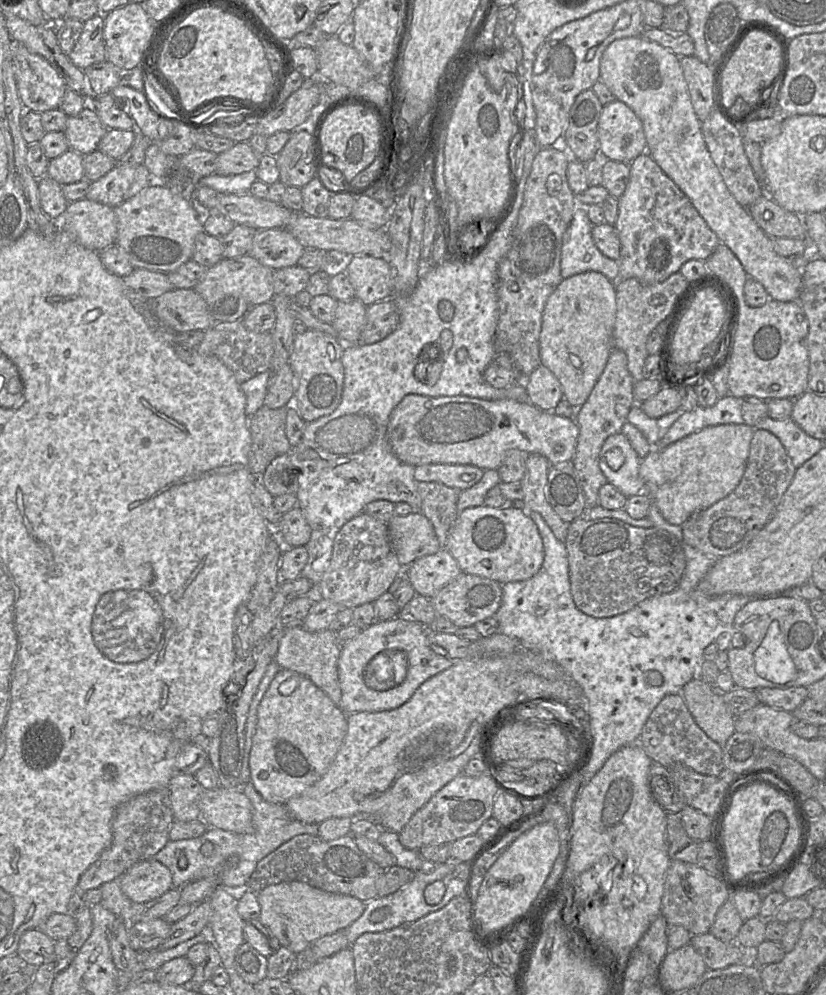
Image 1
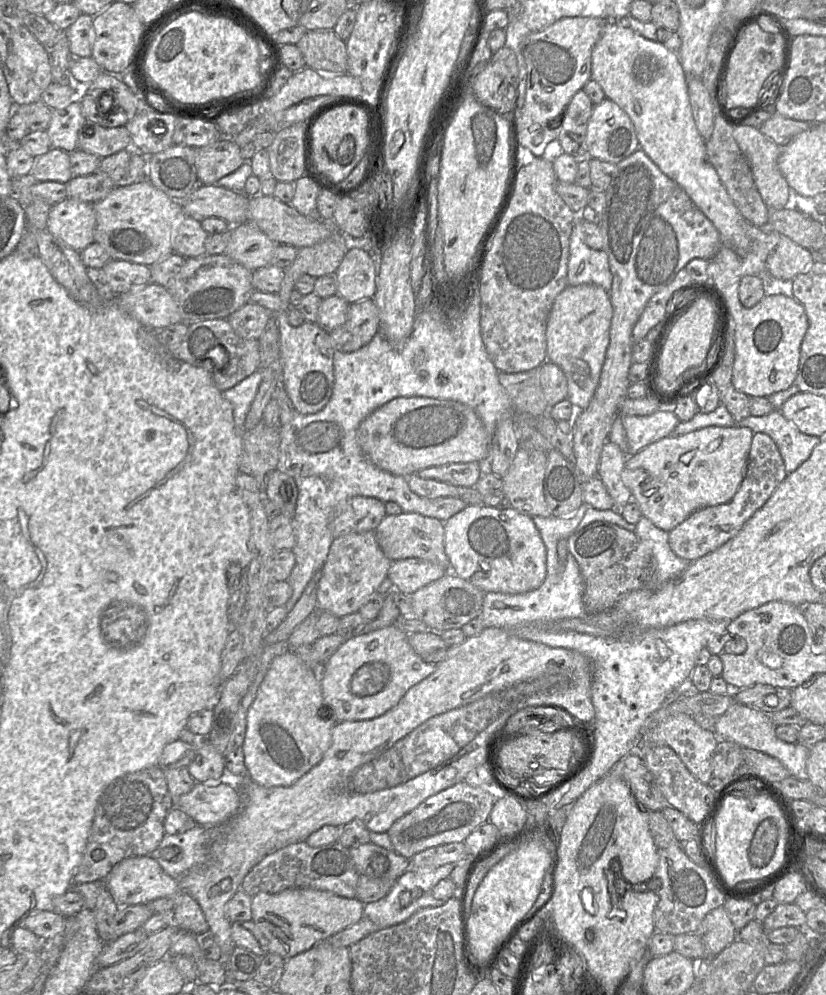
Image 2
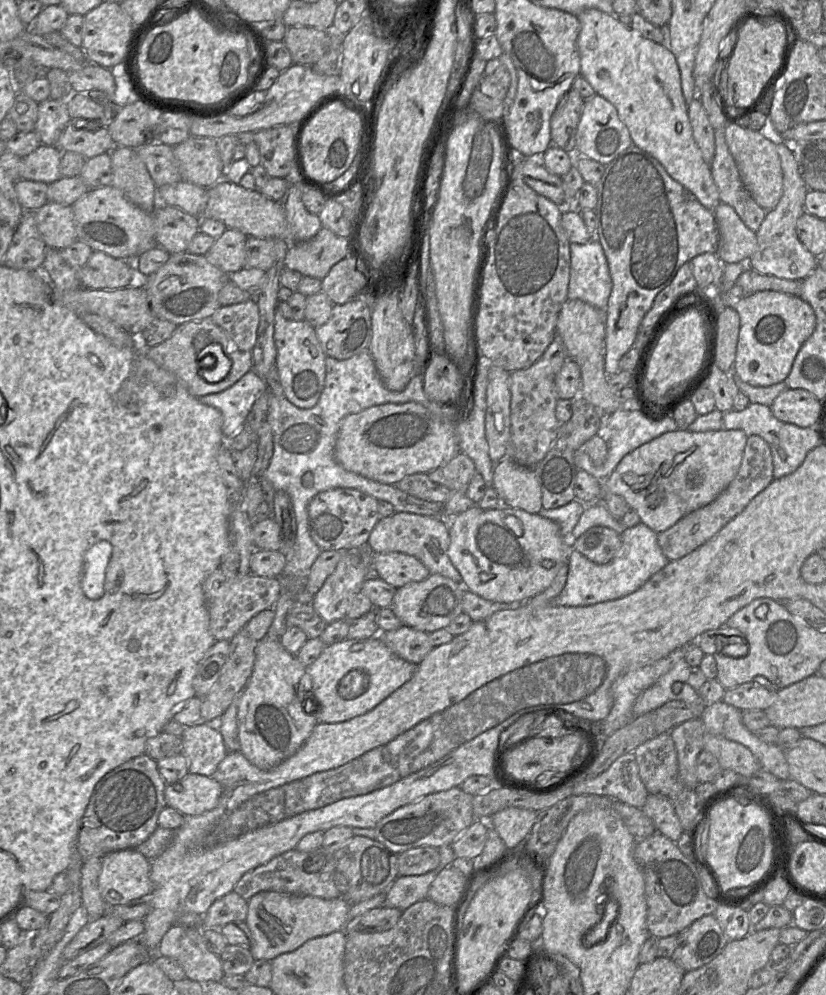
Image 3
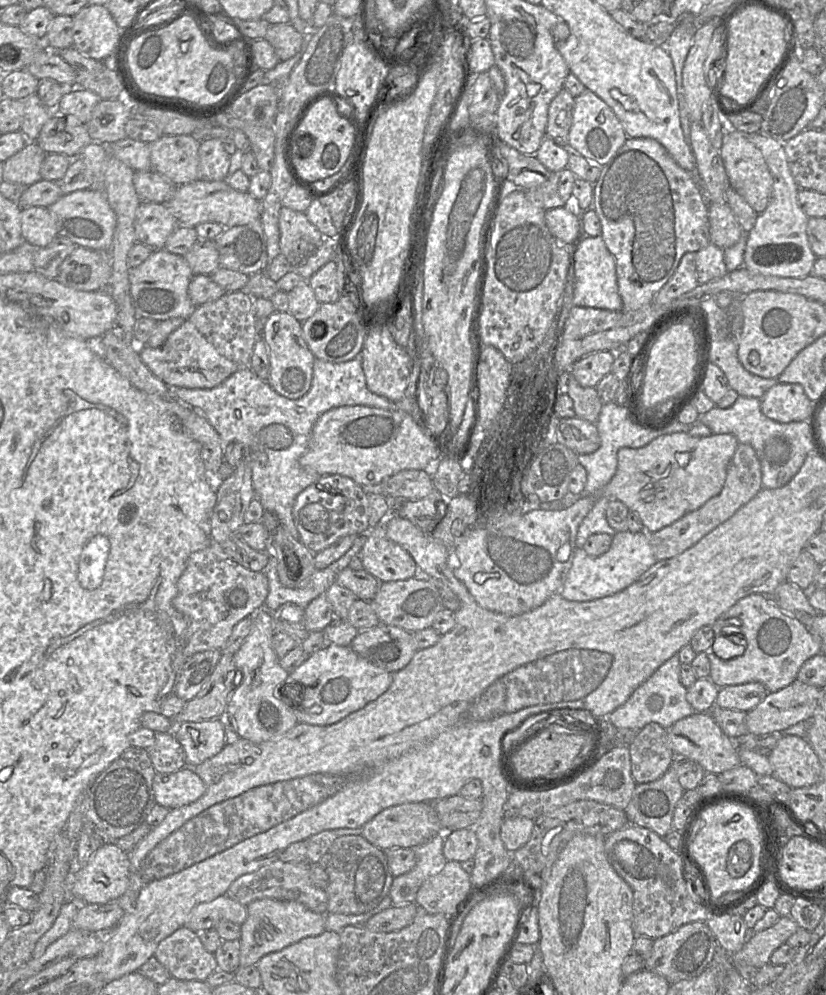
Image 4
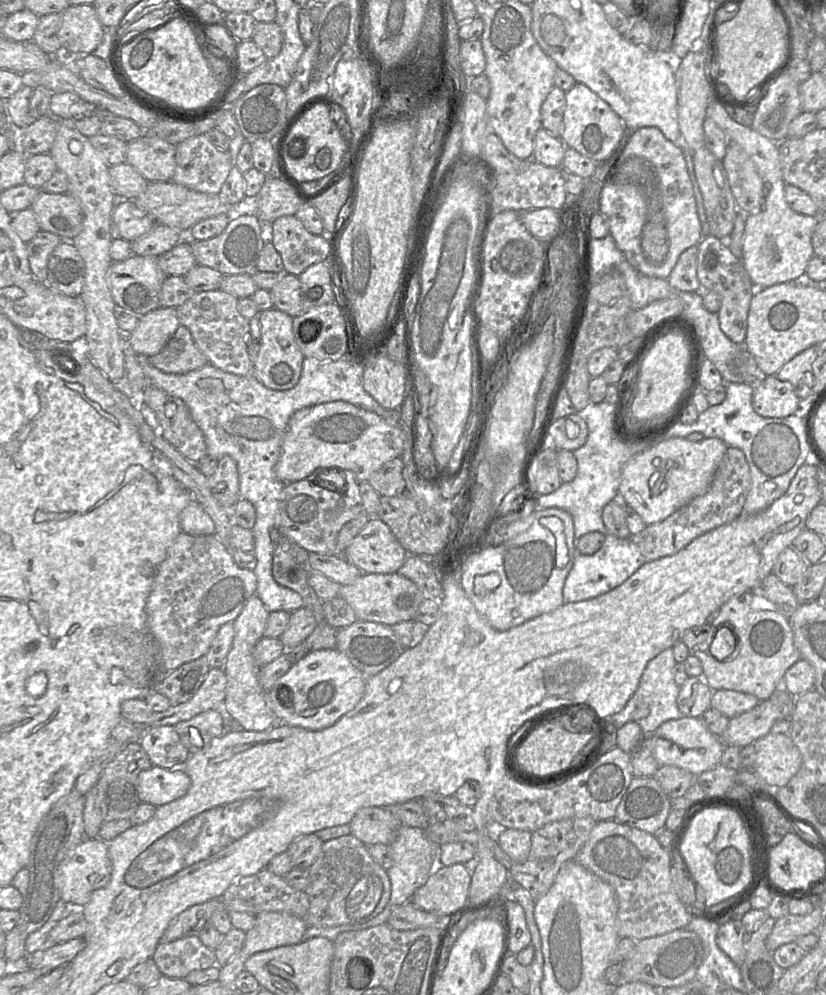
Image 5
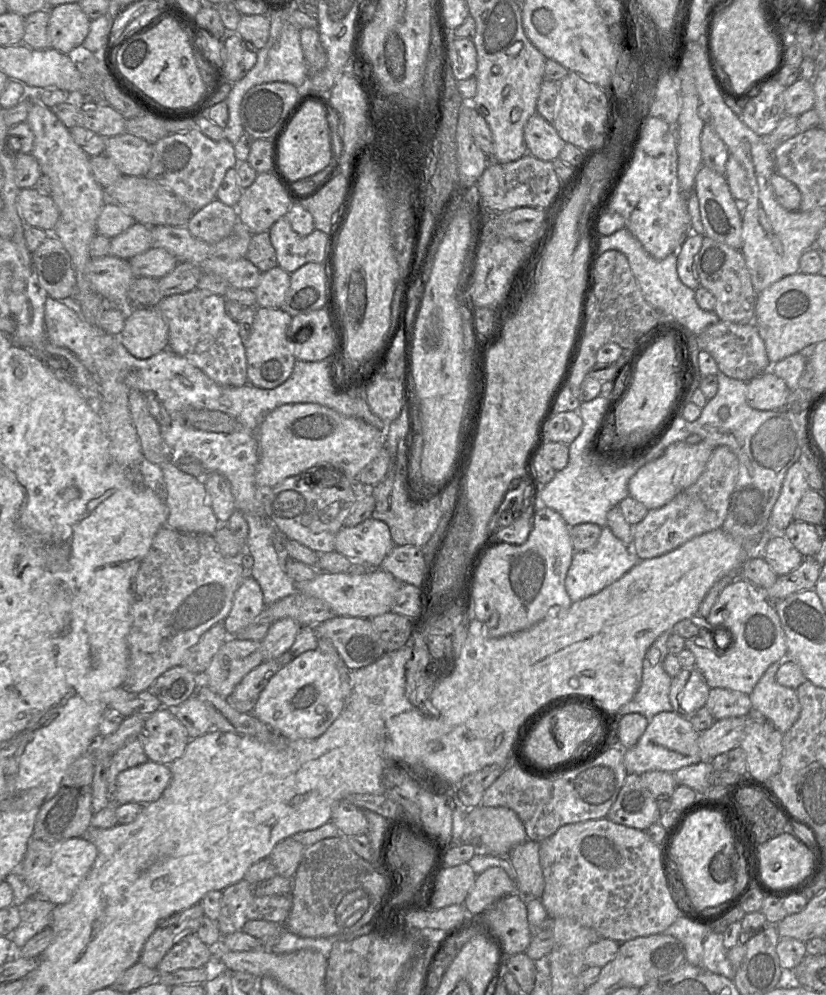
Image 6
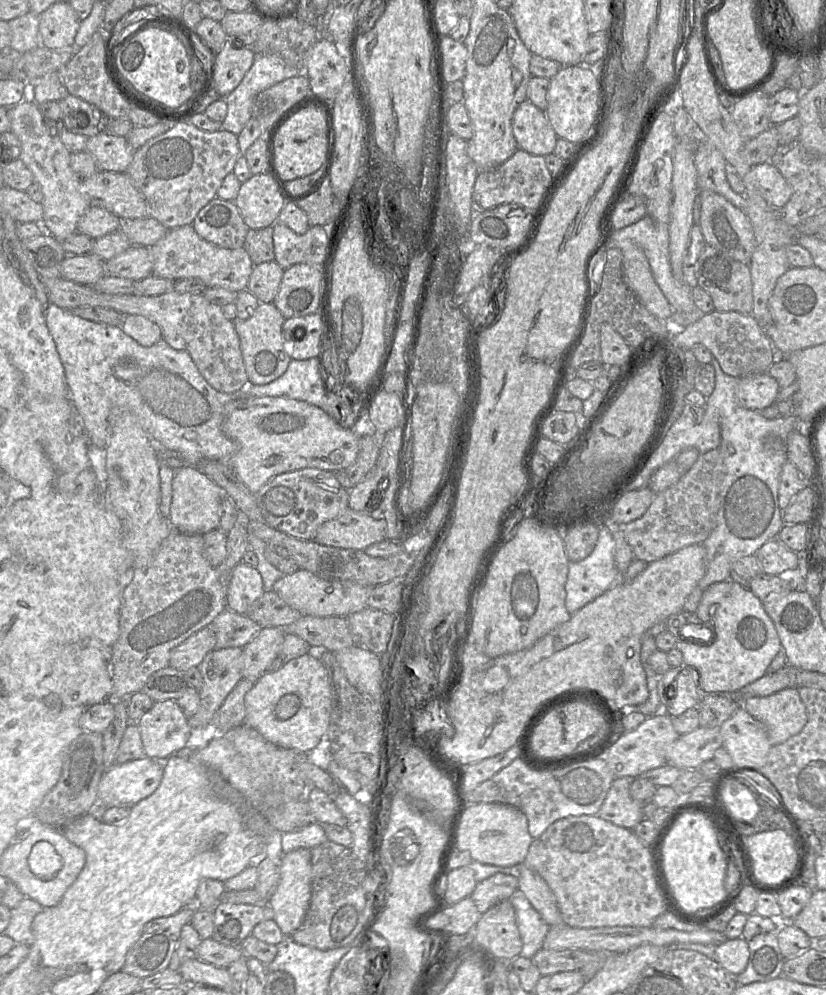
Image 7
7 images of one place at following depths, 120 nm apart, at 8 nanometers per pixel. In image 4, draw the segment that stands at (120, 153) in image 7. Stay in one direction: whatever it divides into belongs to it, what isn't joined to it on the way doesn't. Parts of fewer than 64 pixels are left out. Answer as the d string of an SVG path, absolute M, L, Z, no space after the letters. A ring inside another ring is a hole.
M163 135L159 139L150 142L152 169L171 179L177 186L198 180L200 142L191 135Z

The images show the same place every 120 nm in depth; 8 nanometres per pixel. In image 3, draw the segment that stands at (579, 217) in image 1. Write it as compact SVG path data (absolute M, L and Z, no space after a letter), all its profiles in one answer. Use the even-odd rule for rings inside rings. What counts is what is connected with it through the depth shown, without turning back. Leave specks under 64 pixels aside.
M596 238L580 243L570 243L570 277L567 298L579 299L605 310L612 291L612 279L608 262L600 242Z

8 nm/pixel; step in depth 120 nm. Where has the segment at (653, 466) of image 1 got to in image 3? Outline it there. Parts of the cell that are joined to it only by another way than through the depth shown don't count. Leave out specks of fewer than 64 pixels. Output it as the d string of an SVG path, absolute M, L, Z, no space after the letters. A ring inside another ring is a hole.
M677 429L675 431L663 433L657 438L637 447L633 451L626 454L617 464L613 472L604 481L601 481L602 502L604 492L610 492L619 495L625 499L630 508L634 509L637 512L640 517L640 522L647 525L656 533L663 532L676 524L687 514L714 501L728 487L728 485L738 473L748 437L749 436L747 436L743 430L712 430L705 432L692 432L688 429Z

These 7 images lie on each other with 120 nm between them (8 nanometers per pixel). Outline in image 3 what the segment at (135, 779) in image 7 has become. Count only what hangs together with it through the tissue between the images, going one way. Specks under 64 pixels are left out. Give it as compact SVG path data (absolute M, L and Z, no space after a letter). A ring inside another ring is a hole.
M188 772L180 781L165 786L165 800L169 807L184 816L197 816L214 809L223 789L212 777Z

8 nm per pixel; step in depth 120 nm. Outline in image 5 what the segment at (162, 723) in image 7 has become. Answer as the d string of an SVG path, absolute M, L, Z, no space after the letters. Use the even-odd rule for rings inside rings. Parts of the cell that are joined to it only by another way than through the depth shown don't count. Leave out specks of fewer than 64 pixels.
M172 725L147 729L140 739L152 765L164 769L182 769L189 751Z

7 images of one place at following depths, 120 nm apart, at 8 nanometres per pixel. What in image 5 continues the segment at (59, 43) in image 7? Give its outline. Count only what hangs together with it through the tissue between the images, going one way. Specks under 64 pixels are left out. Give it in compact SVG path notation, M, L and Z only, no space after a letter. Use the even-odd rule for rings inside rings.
M92 4L70 5L61 13L58 37L62 54L90 54L102 42L105 27Z

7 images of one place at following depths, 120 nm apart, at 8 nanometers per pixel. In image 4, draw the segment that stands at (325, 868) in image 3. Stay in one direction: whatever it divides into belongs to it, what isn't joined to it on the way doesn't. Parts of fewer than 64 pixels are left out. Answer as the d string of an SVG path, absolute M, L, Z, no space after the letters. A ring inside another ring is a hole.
M278 859L255 872L240 876L231 884L226 895L245 906L258 899L271 898L296 901L314 912L326 914L328 895L324 889L313 885L310 872L311 864L307 861L294 863Z

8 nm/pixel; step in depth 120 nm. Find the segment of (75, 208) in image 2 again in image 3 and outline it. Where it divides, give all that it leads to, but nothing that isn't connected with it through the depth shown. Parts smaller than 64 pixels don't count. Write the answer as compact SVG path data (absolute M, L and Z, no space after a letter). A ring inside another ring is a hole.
M47 202L35 210L38 231L48 248L63 249L77 240L72 207Z

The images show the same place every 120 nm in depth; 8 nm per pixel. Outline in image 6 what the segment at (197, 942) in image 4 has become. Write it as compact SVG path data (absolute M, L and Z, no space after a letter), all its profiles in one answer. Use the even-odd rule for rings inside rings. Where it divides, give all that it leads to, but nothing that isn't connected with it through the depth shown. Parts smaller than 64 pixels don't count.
M190 934L175 944L157 966L159 973L179 969L210 967L213 965L213 948L204 944L196 934Z

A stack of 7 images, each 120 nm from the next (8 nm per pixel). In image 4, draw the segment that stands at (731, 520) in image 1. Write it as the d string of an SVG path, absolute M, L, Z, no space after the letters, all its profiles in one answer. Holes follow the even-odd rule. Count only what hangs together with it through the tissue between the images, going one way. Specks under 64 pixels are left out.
M739 443L728 466L724 486L716 496L674 523L656 532L648 533L648 540L657 561L675 557L695 545L706 534L728 520L762 488L761 465L754 448L749 444Z

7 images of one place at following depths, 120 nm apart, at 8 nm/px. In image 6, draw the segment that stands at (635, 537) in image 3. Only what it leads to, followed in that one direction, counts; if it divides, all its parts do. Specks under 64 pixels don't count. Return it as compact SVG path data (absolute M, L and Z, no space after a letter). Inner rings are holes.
M603 527L597 543L590 549L575 552L568 569L565 588L572 602L597 594L625 575L639 561L631 547L614 536L609 527Z

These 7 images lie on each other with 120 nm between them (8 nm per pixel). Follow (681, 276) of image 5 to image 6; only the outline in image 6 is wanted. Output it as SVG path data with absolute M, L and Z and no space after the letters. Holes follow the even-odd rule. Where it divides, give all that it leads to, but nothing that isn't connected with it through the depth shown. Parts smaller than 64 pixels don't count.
M691 233L677 252L678 276L681 282L693 291L700 287L695 267L695 257L702 247L704 237L703 235Z

